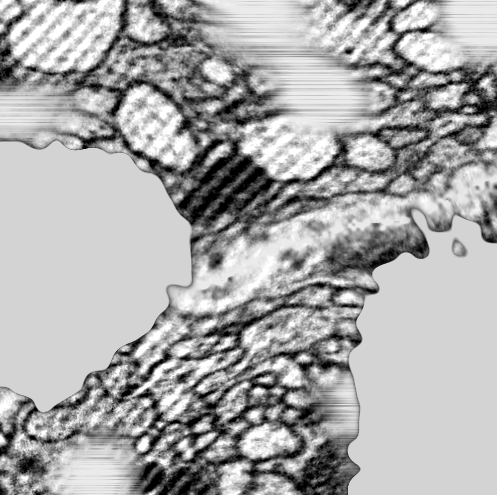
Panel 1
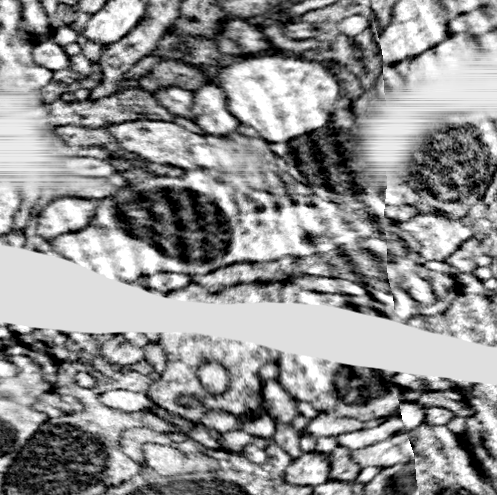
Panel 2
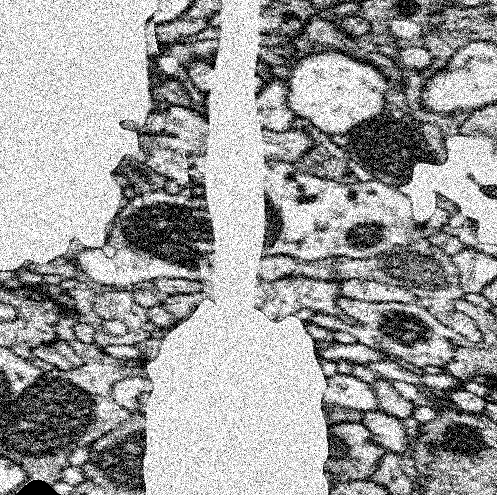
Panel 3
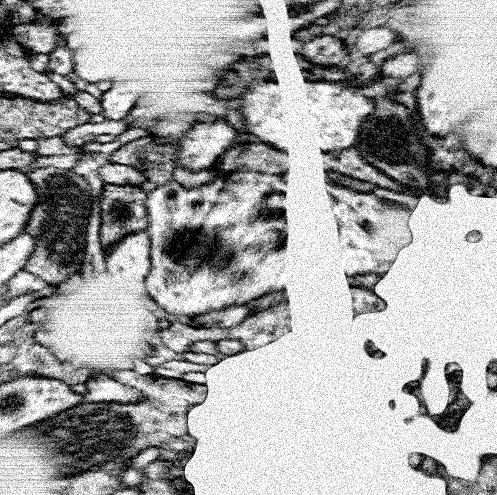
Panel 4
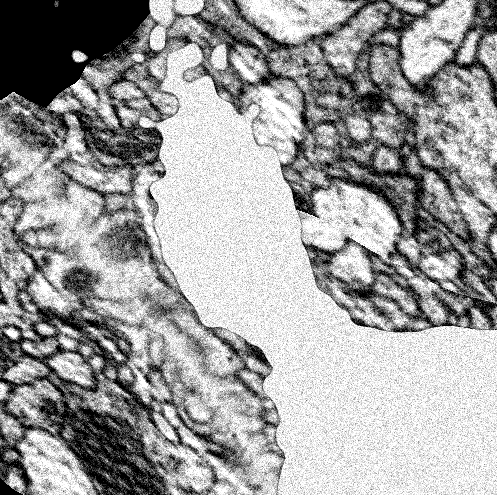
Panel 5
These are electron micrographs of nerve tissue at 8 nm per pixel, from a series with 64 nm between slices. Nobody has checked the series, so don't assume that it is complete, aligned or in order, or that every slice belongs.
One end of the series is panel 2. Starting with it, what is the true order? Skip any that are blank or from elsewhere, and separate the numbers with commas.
2, 3, 5, 1, 4

